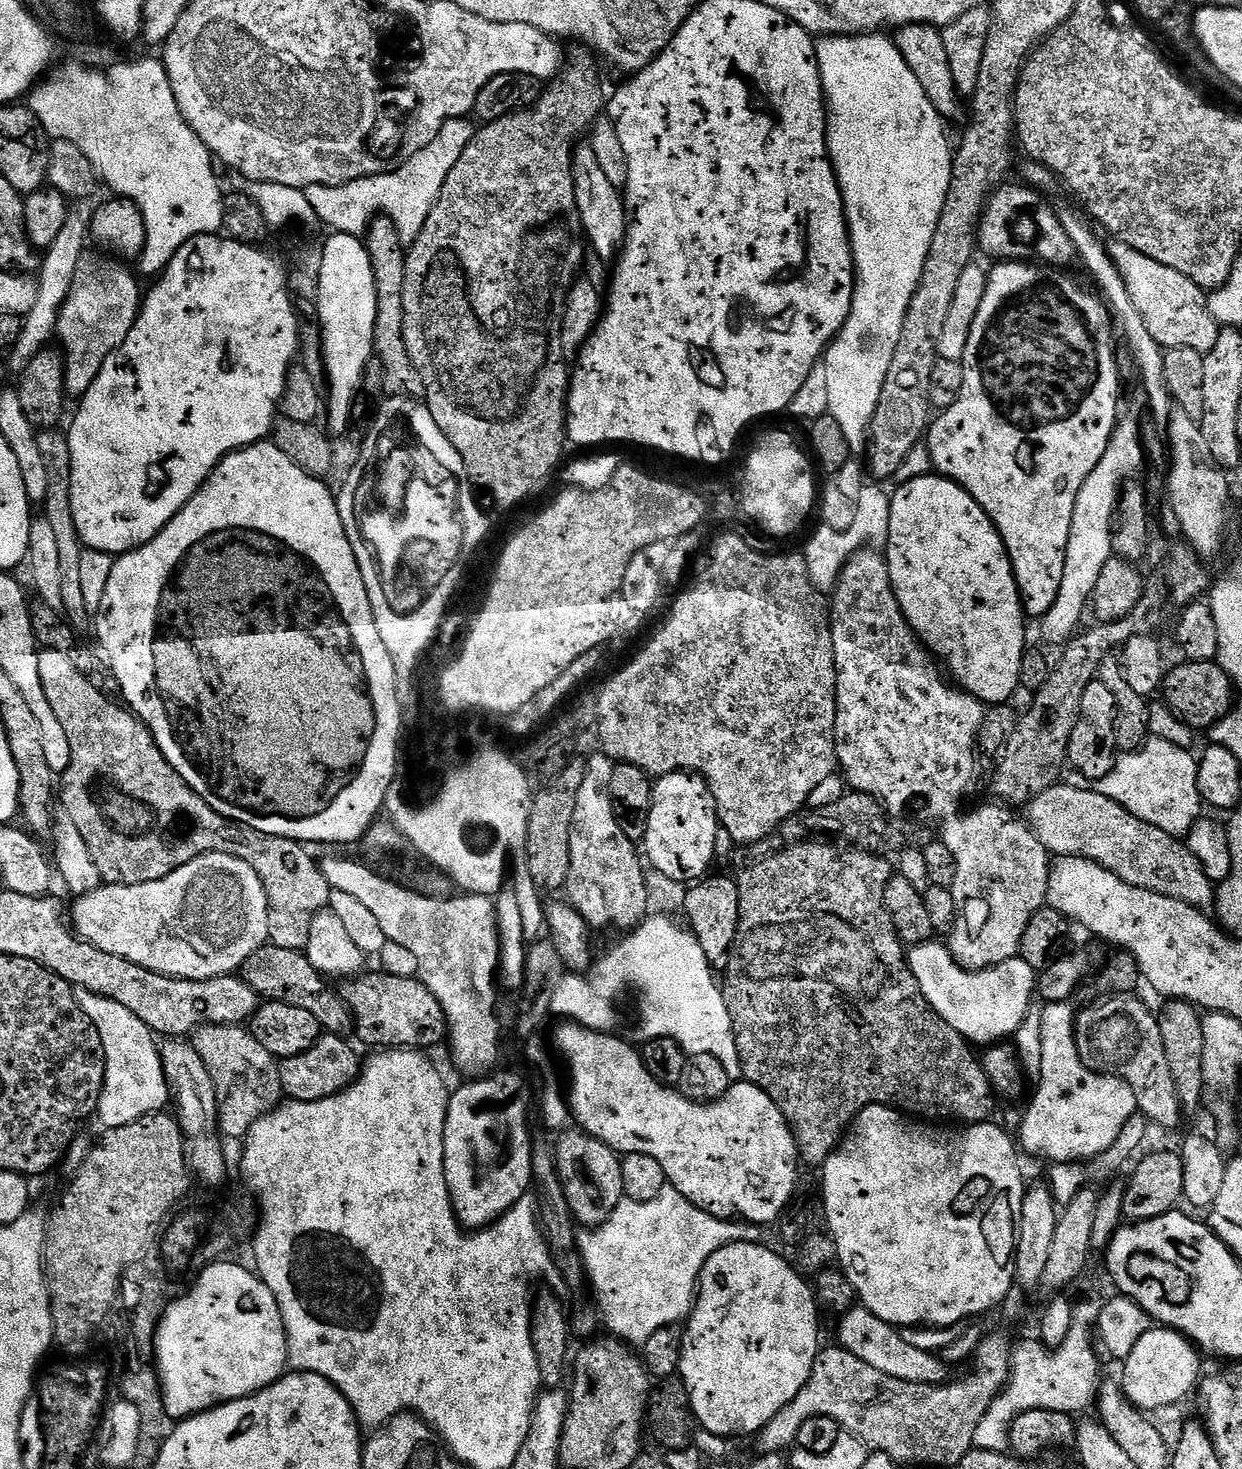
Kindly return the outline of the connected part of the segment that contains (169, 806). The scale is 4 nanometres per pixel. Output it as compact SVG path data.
M58 650L41 651L38 674L42 678L42 690L46 690L46 702L50 702L58 722L62 722L62 730L66 730L66 739L70 741L70 766L62 773L61 780L64 781L61 784L59 781L58 800L64 803L61 804L62 811L73 820L74 826L78 826L90 855L94 857L94 866L98 866L101 881L126 886L154 882L207 852L242 858L242 862L254 866L266 890L269 941L283 948L303 949L308 942L312 919L317 912L329 907L334 891L326 882L323 867L308 853L311 851L299 840L262 834L215 812L168 765L143 720L133 715L123 703L115 704L109 693L98 690L98 686L91 684L73 666L66 654L58 654Z

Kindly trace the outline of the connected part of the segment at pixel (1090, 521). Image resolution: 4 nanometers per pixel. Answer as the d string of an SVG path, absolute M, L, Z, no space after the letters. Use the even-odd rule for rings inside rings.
M1121 419L1108 439L1108 449L1106 454L1102 454L1102 462L1090 470L1090 478L1086 478L1086 482L1082 482L1082 490L1078 490L1078 502L1074 502L1074 522L1070 522L1070 542L1066 546L1066 570L1062 574L1062 587L1058 589L1058 598L1054 598L1054 606L1050 606L1048 613L1039 621L1040 632L1046 643L1063 645L1079 629L1076 627L1084 616L1084 608L1086 612L1089 607L1098 574L1102 574L1106 562L1114 556L1112 518L1116 515L1120 490L1145 464L1142 424L1136 420Z

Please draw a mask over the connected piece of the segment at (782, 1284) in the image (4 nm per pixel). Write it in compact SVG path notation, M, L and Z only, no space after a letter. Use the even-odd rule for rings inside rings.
M741 1242L739 1244L727 1244L725 1248L718 1251L709 1258L706 1266L700 1275L700 1283L696 1294L696 1302L692 1306L692 1315L686 1321L684 1328L684 1345L682 1346L682 1362L680 1363L679 1379L684 1381L688 1397L692 1403L692 1413L696 1415L696 1423L701 1429L710 1434L718 1434L725 1438L732 1436L755 1437L768 1425L770 1418L786 1406L786 1402L794 1399L794 1394L806 1386L810 1378L810 1370L816 1361L816 1355L820 1353L822 1341L820 1341L820 1315L821 1309L818 1307L816 1294L811 1283L803 1280L795 1267L791 1268L782 1257L776 1252L771 1252L768 1248L763 1248L760 1242Z

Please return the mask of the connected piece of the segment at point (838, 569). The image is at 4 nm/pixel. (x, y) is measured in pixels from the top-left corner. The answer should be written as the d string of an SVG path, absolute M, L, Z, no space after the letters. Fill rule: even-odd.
M872 482L862 490L862 494L858 497L858 514L851 526L846 526L846 530L820 526L820 529L809 538L808 545L802 549L810 582L819 592L831 594L836 591L836 583L840 581L842 570L854 553L861 551L865 546L880 550L887 545L892 497L879 487L883 488L879 483Z

